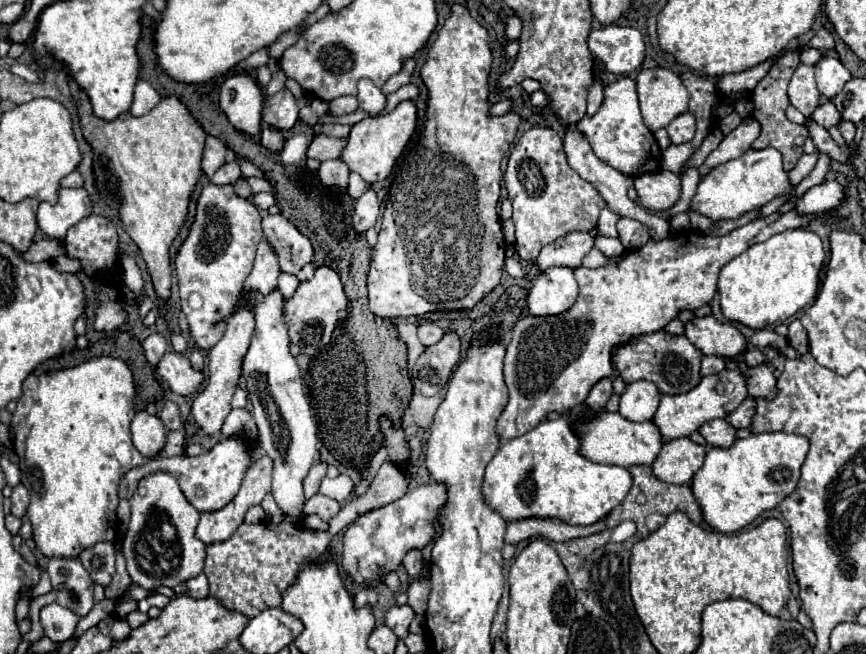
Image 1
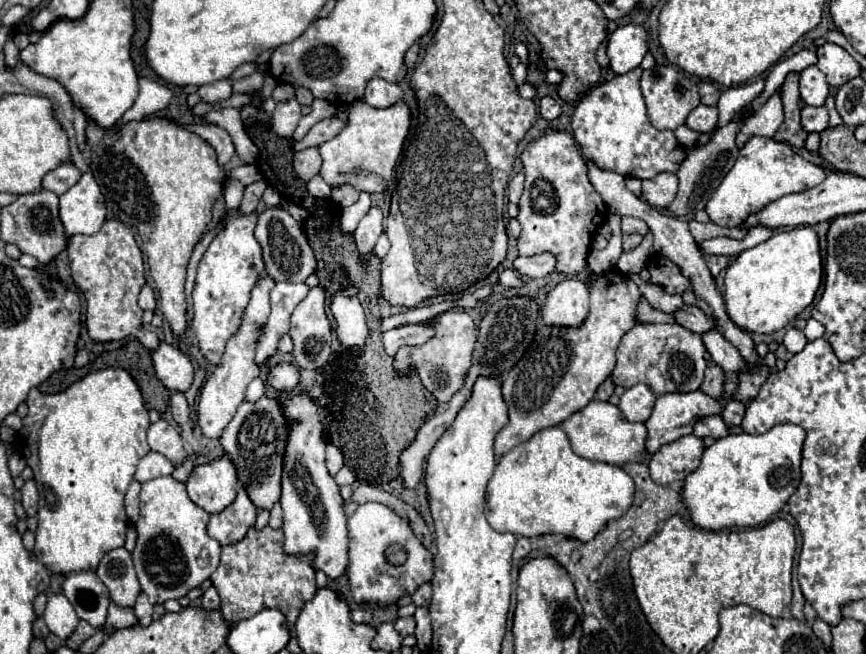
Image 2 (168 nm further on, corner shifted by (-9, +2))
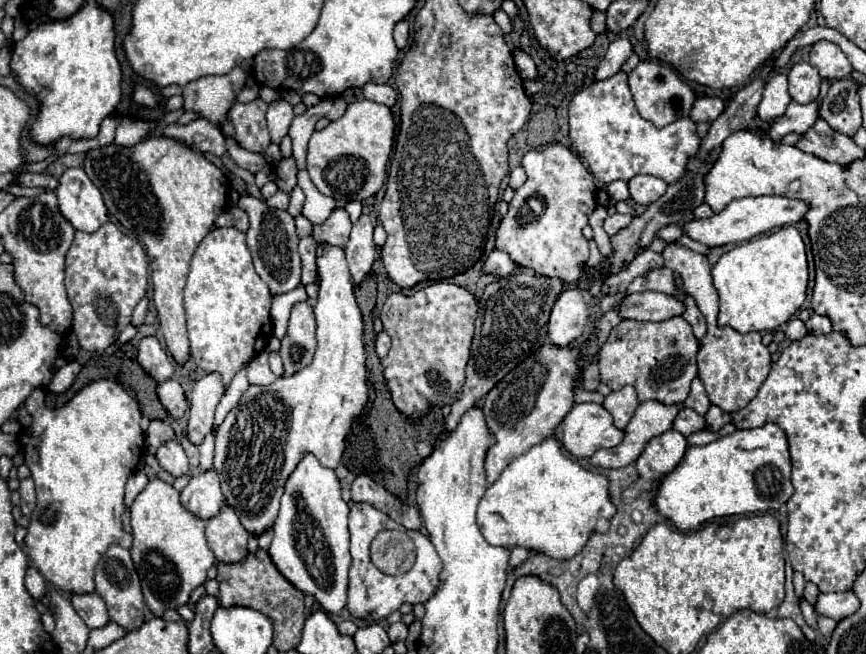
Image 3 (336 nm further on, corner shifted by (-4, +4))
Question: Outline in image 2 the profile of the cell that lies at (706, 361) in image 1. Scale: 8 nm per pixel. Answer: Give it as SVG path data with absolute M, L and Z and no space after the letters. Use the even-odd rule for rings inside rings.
M717 364L709 366L705 370L705 380L701 384L701 392L705 392L707 396L711 396L715 400L721 398L721 394L723 394L723 380L725 380L725 372Z

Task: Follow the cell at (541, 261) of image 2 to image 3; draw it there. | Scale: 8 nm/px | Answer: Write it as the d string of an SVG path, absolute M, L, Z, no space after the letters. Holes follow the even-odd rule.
M494 250L494 252L488 256L488 260L484 262L482 272L486 272L486 274L498 274L498 276L510 276L510 274L514 274L518 268L520 268L520 266L518 266L514 260L510 260L510 256L508 256L506 252Z

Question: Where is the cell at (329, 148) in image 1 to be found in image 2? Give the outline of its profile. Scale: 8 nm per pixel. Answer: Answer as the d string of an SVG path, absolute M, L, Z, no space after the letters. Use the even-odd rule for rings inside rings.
M307 148L301 152L295 152L293 156L293 170L297 172L299 180L309 182L311 178L315 178L319 174L321 168L321 156L317 148Z

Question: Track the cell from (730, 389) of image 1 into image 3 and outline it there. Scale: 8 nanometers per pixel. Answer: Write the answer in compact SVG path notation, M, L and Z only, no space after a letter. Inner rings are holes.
M658 400L642 402L630 424L624 428L622 444L596 452L590 462L602 468L622 468L636 462L652 438L674 428L674 418L682 408L682 404L668 406Z

